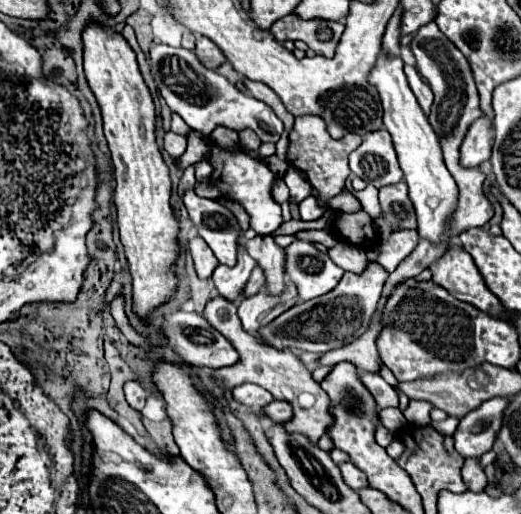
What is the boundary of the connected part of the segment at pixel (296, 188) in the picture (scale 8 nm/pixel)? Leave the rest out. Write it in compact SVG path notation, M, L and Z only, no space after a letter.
M290 166L286 170L284 182L290 188L290 202L294 202L294 204L300 204L310 194L310 188L312 186L310 186L308 178L298 168L294 168L294 166Z

